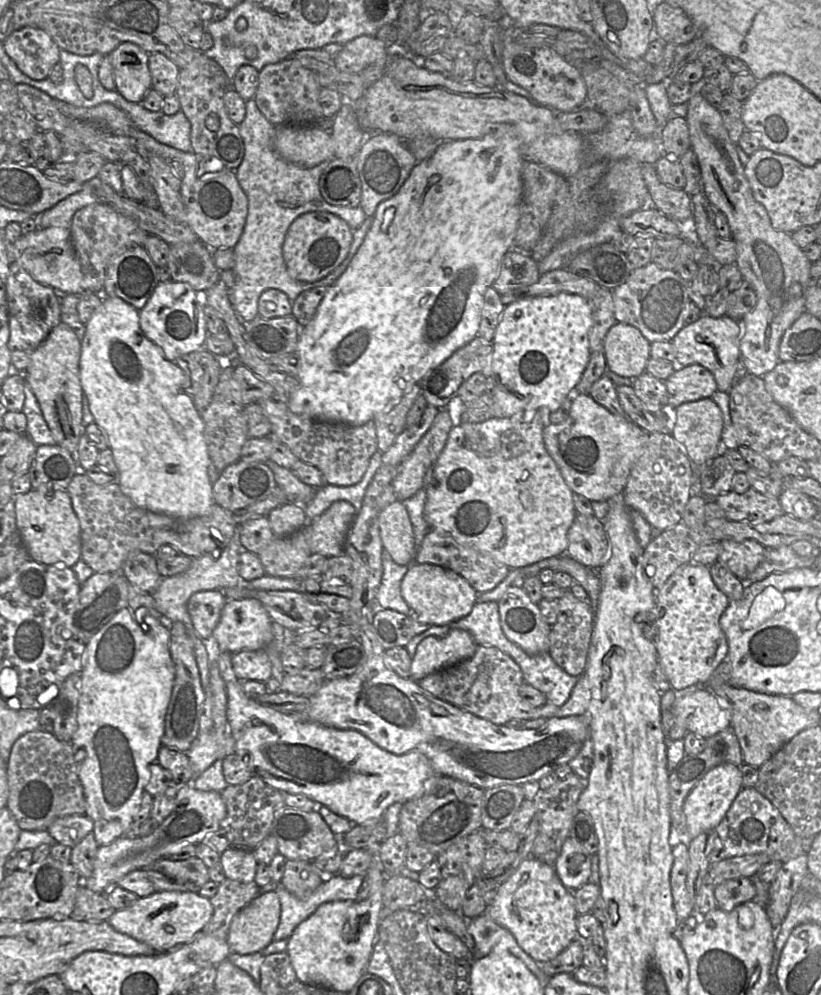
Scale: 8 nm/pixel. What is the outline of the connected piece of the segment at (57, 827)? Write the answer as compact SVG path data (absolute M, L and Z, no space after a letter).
M70 815L55 819L47 828L56 843L73 848L93 832L93 820L87 815Z

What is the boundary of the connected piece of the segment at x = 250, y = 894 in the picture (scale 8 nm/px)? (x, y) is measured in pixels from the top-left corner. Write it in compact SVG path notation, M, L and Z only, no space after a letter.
M226 878L218 884L218 890L209 898L213 913L202 932L226 939L234 916L260 894L255 881L243 883Z

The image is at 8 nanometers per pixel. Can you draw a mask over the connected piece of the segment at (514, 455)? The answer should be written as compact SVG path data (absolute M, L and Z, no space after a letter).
M523 410L508 418L492 418L480 423L461 423L453 426L445 448L435 463L432 481L427 491L425 519L431 531L441 536L452 537L458 543L487 554L499 564L504 564L510 569L529 567L542 560L567 554L568 532L577 517L574 493L566 484L560 469L547 451L543 438L544 428L545 425L538 410Z

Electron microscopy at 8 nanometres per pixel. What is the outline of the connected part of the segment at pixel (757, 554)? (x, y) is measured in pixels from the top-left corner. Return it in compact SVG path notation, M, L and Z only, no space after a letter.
M723 540L720 542L720 554L718 561L725 563L730 571L741 581L745 581L751 573L764 560L766 550L756 540Z

